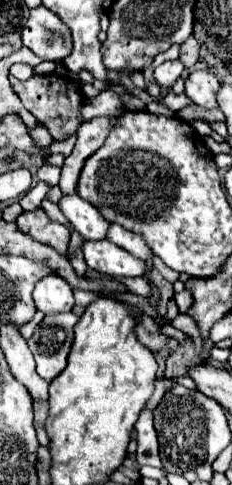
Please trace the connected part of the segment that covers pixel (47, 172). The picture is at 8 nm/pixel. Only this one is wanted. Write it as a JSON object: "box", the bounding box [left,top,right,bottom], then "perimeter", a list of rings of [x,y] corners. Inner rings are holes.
{"box":[37,164,61,186],"perimeter":[[[44,164],[37,172],[40,181],[46,182],[51,186],[58,184],[60,179],[61,169],[59,167]]]}

